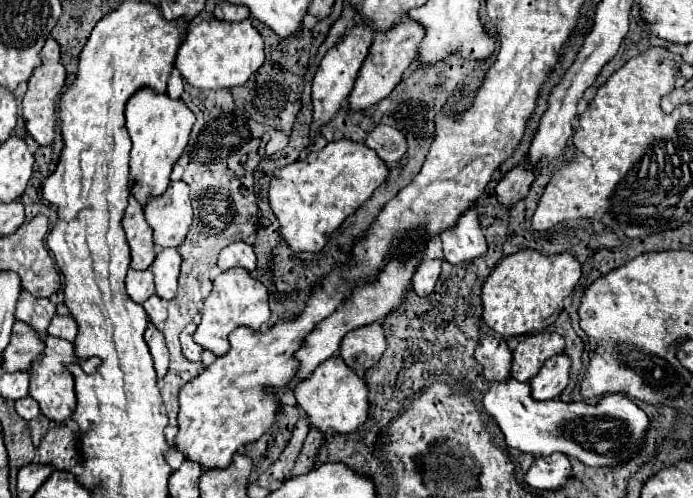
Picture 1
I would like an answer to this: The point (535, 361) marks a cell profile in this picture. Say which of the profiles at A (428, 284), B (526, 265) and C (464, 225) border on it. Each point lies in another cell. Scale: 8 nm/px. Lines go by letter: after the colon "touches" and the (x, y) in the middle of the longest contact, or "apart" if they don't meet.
A: apart
B: touches (533, 333)
C: apart

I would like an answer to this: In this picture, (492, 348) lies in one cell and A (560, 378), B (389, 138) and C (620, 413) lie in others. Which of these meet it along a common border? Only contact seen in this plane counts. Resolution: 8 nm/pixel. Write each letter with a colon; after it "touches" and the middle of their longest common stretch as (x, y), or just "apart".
A: apart
B: apart
C: touches (500, 380)

